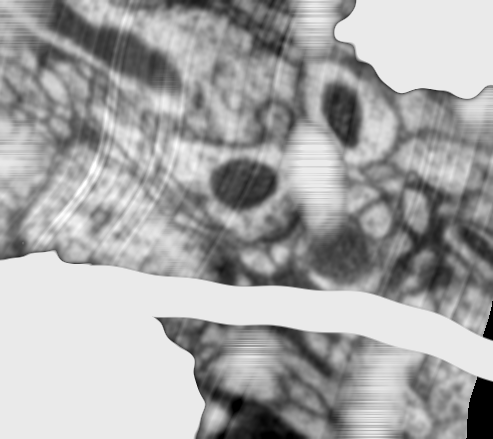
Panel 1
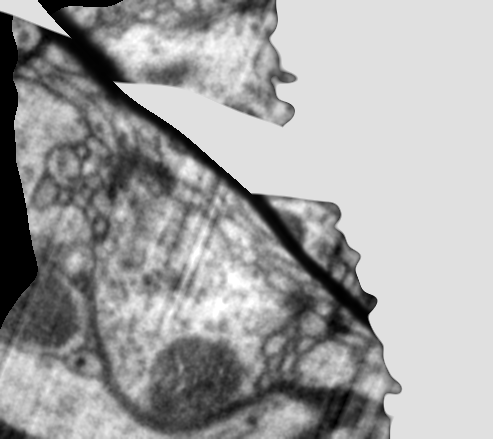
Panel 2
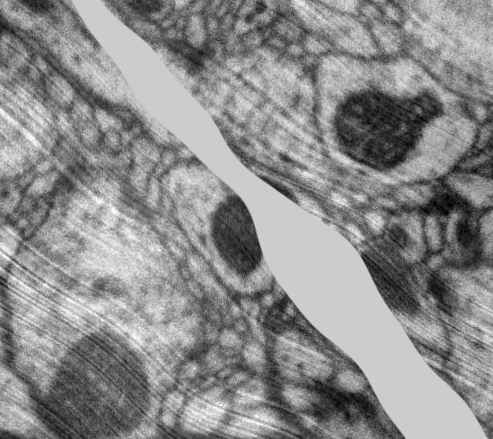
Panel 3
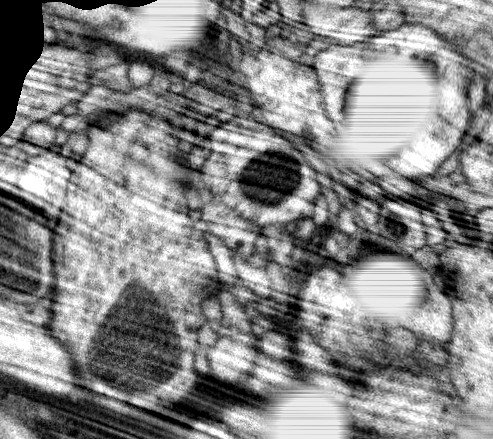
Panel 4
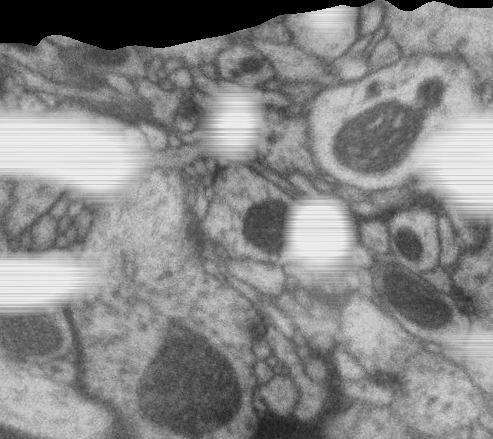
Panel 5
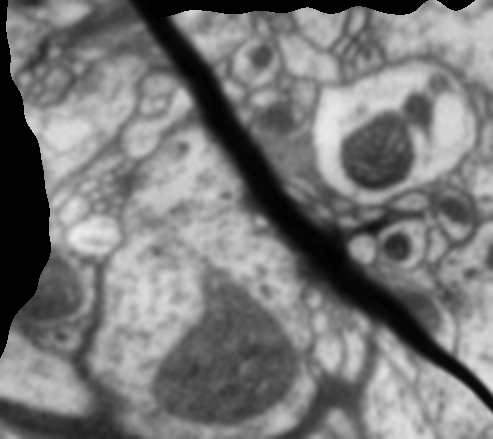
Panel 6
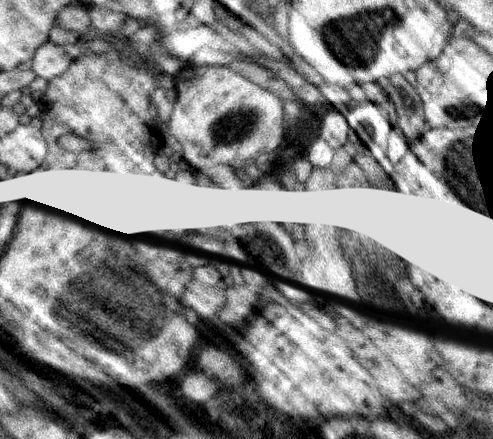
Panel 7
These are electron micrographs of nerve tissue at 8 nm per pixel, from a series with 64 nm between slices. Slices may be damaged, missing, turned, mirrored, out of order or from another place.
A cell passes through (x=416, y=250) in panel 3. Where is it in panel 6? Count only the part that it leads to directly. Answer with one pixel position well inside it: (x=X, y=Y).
(x=403, y=244)

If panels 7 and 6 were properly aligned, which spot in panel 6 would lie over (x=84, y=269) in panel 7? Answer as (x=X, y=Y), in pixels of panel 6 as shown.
(x=193, y=332)

